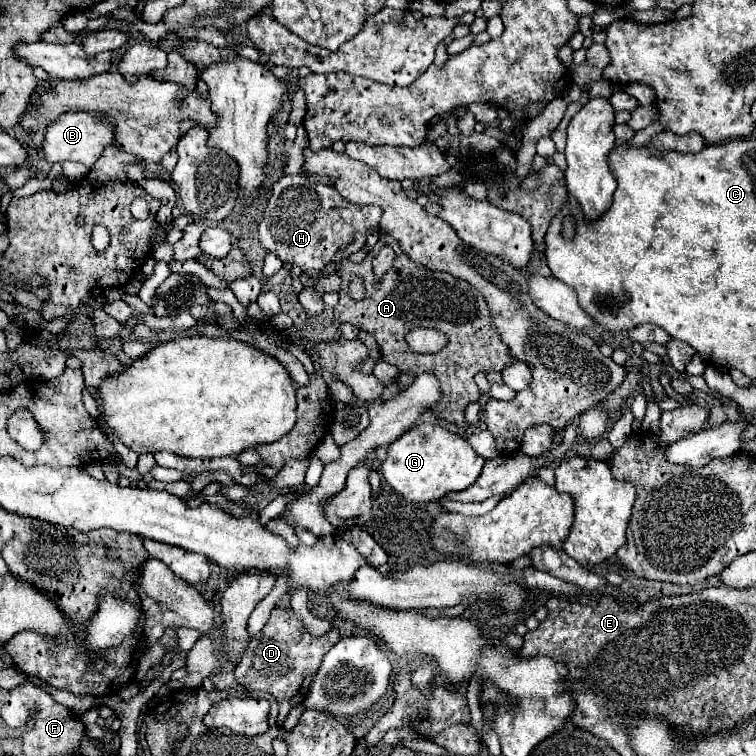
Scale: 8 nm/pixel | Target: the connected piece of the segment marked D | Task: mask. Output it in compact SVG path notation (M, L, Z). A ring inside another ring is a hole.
M274 608L266 626L260 630L258 636L254 636L246 648L246 652L242 654L234 676L238 680L238 684L242 684L248 692L254 690L262 690L268 692L276 698L278 702L278 724L282 726L286 714L304 702L304 698L308 696L310 684L314 680L314 674L318 672L324 654L340 640L340 630L338 628L330 628L326 634L322 636L312 636L304 622L300 620L300 616L292 610L292 608Z

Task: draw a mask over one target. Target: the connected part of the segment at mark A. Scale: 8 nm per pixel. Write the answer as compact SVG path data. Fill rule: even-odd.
M380 236L378 244L368 252L368 256L360 262L360 264L354 264L350 260L342 260L340 262L340 268L338 268L338 276L342 278L342 288L340 288L340 300L338 300L338 306L336 306L336 320L338 322L350 322L354 324L356 328L360 330L366 330L370 334L374 334L376 342L380 344L380 354L386 362L394 364L400 372L404 370L410 370L414 372L416 376L420 372L434 372L442 384L442 400L438 400L438 404L432 408L440 418L448 420L448 422L456 422L460 426L466 426L466 420L464 420L464 408L470 404L470 402L478 402L480 398L480 392L478 392L478 386L474 384L474 376L476 372L502 372L502 368L512 360L510 356L510 350L506 348L506 344L502 344L502 338L498 336L498 332L494 330L492 326L492 312L484 300L484 296L472 286L468 284L466 280L460 280L460 278L454 278L446 272L434 272L434 270L428 270L416 262L412 262L398 246L398 242L392 238L392 236ZM388 244L394 248L396 252L396 260L392 264L392 268L384 274L384 280L380 284L380 288L374 288L374 272L372 272L372 260L376 258L378 250ZM360 276L364 280L364 288L366 288L366 296L364 300L354 300L350 298L348 294L348 286L350 282ZM420 326L426 326L426 328L436 328L436 330L442 330L444 334L448 334L450 342L446 348L442 348L440 352L436 354L418 354L414 352L404 336L412 330L412 328L420 328Z

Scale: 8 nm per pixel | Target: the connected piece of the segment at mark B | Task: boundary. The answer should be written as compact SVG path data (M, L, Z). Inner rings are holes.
M66 112L60 114L48 128L42 144L42 152L48 164L74 160L84 166L92 166L114 140L114 120L110 116L96 116L92 112Z

